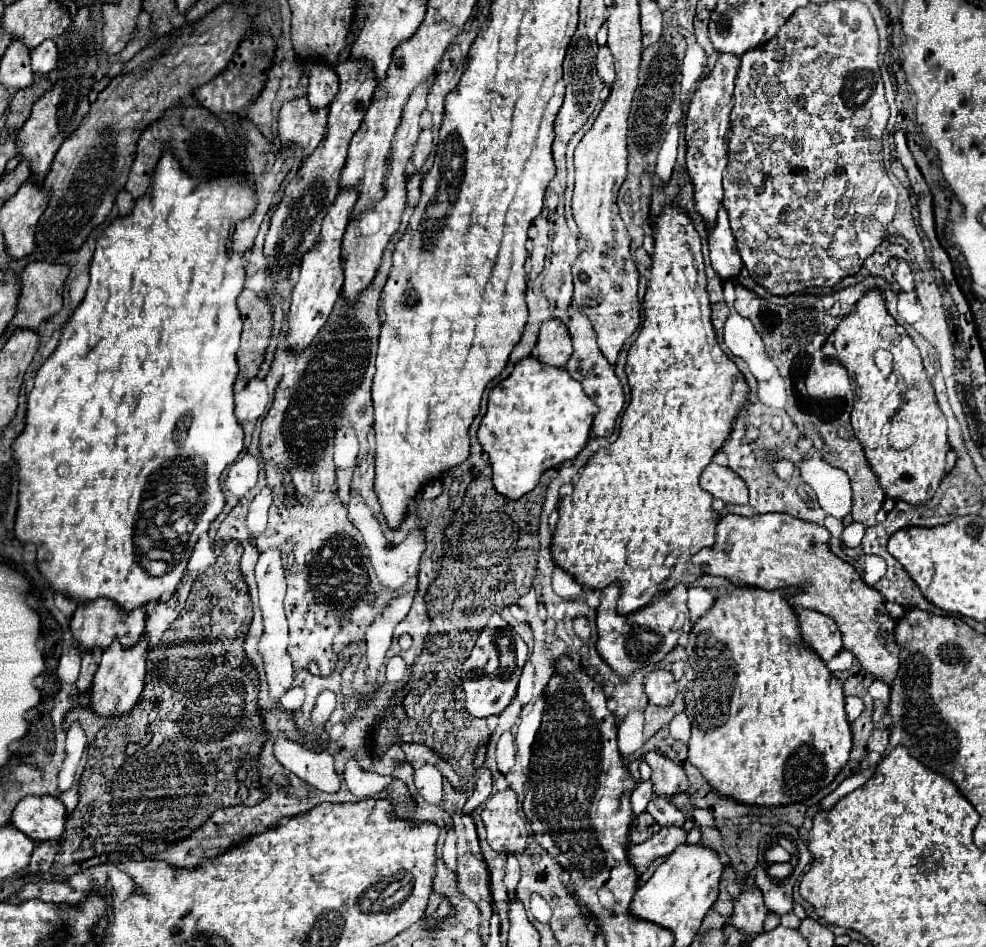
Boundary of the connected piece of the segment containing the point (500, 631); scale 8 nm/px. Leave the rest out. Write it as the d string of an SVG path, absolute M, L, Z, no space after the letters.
M498 614L490 616L486 628L480 632L472 654L462 666L462 688L466 692L466 710L474 718L488 718L492 714L502 714L512 702L518 686L520 672L526 664L528 648L526 642L510 628Z

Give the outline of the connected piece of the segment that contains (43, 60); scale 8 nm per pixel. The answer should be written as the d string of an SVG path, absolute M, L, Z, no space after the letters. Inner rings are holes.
M46 40L32 50L32 70L34 72L42 72L42 74L52 72L56 68L56 60L58 60L58 52L56 52L54 40Z

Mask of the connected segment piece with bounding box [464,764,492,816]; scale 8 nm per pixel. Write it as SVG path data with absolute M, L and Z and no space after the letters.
M482 764L476 768L476 774L474 774L474 794L468 798L468 802L464 804L464 814L472 816L472 812L490 798L492 794L492 776L490 776L490 770Z

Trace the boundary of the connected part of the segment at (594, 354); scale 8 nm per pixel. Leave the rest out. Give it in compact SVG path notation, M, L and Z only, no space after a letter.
M572 308L572 318L570 318L570 324L568 324L568 332L570 332L570 338L572 338L572 344L574 344L574 352L572 352L570 360L566 362L566 370L574 380L578 380L584 386L584 392L598 406L598 414L596 414L594 426L592 426L594 434L596 436L610 436L614 432L616 418L618 418L618 414L624 406L624 400L626 400L622 384L620 384L618 376L614 374L614 366L610 362L606 362L606 358L602 356L602 352L596 344L596 334L590 326L590 320L586 316L582 316L576 308Z

